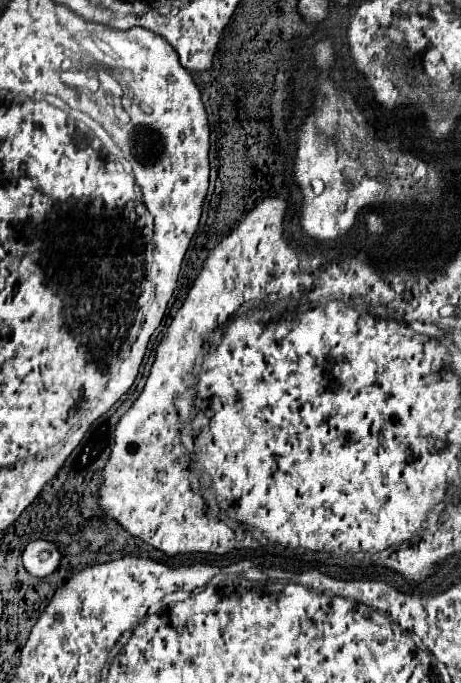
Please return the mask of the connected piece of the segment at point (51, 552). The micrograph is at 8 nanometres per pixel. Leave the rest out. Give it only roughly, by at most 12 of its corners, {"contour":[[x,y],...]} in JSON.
{"contour":[[38,539],[22,553],[30,575],[48,577],[62,553],[56,543]]}

